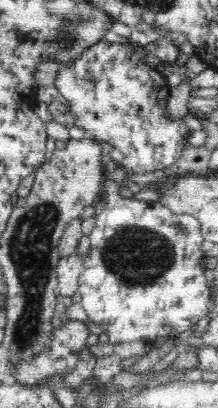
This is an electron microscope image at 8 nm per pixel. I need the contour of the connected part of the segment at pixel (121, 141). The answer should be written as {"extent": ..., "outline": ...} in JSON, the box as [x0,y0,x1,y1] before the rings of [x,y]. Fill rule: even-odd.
{"extent":[55,39,190,178],"outline":[[[102,39],[85,48],[78,58],[61,65],[61,69],[55,76],[55,86],[59,94],[69,102],[69,111],[75,119],[75,126],[83,128],[87,136],[91,136],[98,142],[104,140],[122,152],[124,159],[120,167],[132,178],[140,172],[152,172],[152,170],[171,167],[178,158],[181,158],[186,144],[190,143],[188,141],[190,128],[182,119],[168,117],[167,82],[158,76],[156,70],[144,62],[130,45],[110,43]]]}

